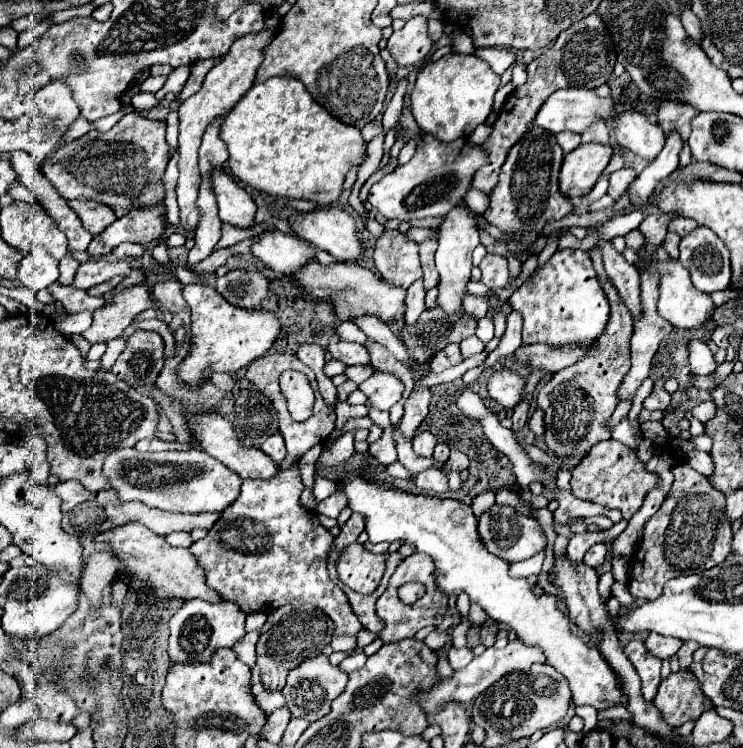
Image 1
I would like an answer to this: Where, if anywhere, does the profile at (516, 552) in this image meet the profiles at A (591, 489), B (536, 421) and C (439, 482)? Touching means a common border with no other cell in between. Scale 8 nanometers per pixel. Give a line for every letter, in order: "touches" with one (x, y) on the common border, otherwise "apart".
A: apart
B: apart
C: apart

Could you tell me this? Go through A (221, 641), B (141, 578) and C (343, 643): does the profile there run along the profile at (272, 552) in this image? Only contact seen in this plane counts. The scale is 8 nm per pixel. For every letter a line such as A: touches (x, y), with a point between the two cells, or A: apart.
A: touches (235, 602)
B: touches (205, 573)
C: touches (345, 634)

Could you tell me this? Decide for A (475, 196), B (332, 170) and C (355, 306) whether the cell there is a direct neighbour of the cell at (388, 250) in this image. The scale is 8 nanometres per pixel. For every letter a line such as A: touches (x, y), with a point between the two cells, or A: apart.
A: apart
B: apart
C: touches (392, 285)

